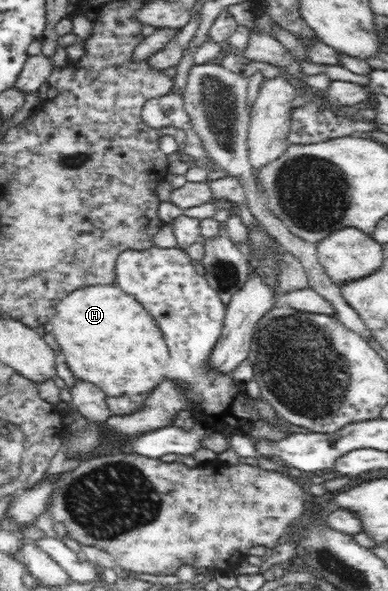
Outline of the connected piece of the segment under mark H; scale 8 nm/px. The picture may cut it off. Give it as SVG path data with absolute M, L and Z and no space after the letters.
M117 284L85 286L68 293L58 305L52 320L52 332L61 348L60 358L66 361L74 376L92 382L108 397L129 394L134 397L150 393L167 373L169 348L154 317Z

